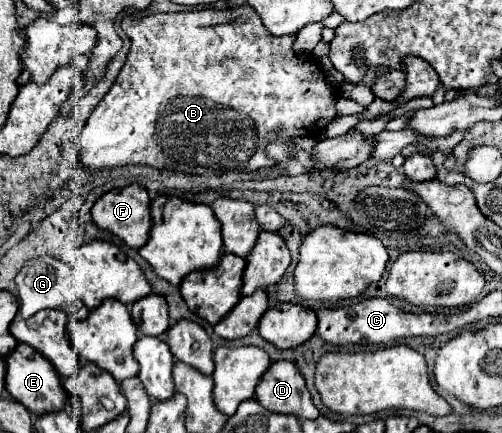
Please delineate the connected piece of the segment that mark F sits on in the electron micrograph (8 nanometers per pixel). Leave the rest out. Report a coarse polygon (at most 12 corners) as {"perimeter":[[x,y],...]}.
{"perimeter":[[130,184],[92,206],[92,222],[130,248],[150,232],[150,198]]}

